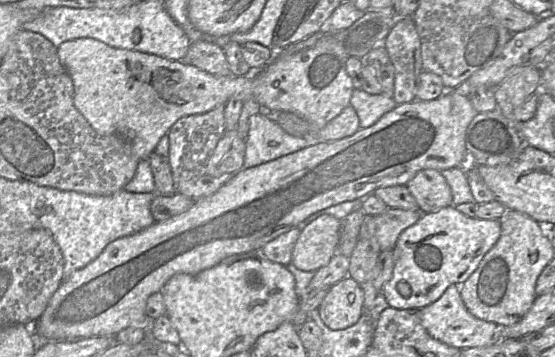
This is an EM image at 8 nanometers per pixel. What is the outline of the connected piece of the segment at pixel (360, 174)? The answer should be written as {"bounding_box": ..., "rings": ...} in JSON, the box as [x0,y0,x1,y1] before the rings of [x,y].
{"bounding_box":[32,90,477,341],"rings":[[[446,90],[434,100],[398,104],[375,124],[360,128],[352,136],[312,143],[305,149],[276,160],[241,169],[214,194],[194,201],[189,210],[109,243],[96,259],[62,281],[41,316],[32,325],[33,333],[48,341],[76,341],[91,337],[114,337],[132,326],[143,329],[145,338],[150,338],[154,319],[146,314],[147,299],[153,293],[160,292],[172,276],[179,273],[196,274],[229,256],[260,251],[265,244],[296,228],[310,215],[342,202],[364,199],[378,188],[406,186],[421,170],[443,171],[463,167],[469,160],[465,144],[466,130],[477,114],[469,97],[454,90]]]}

